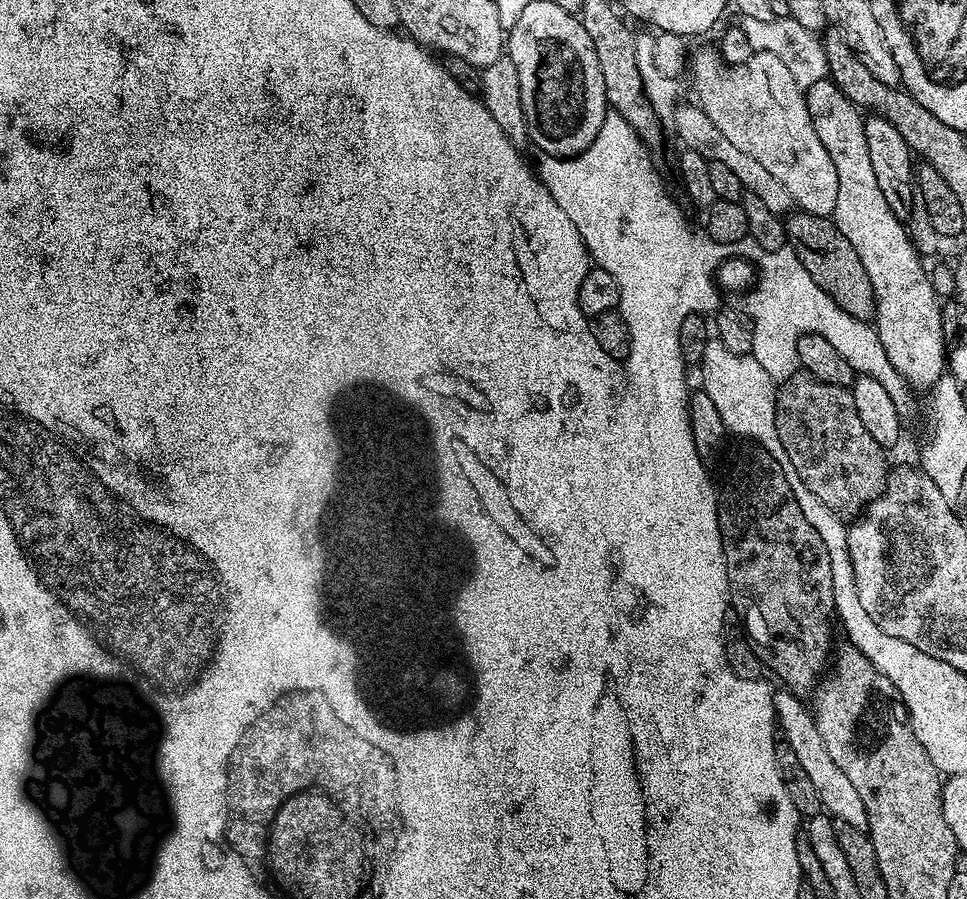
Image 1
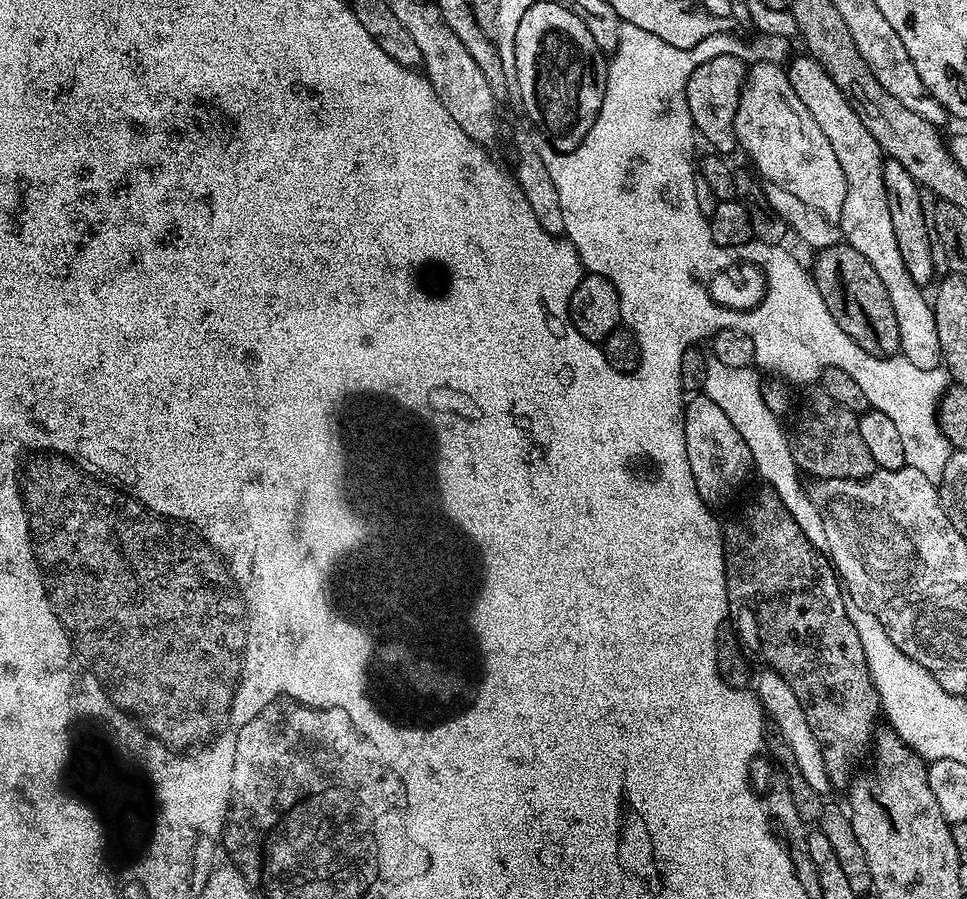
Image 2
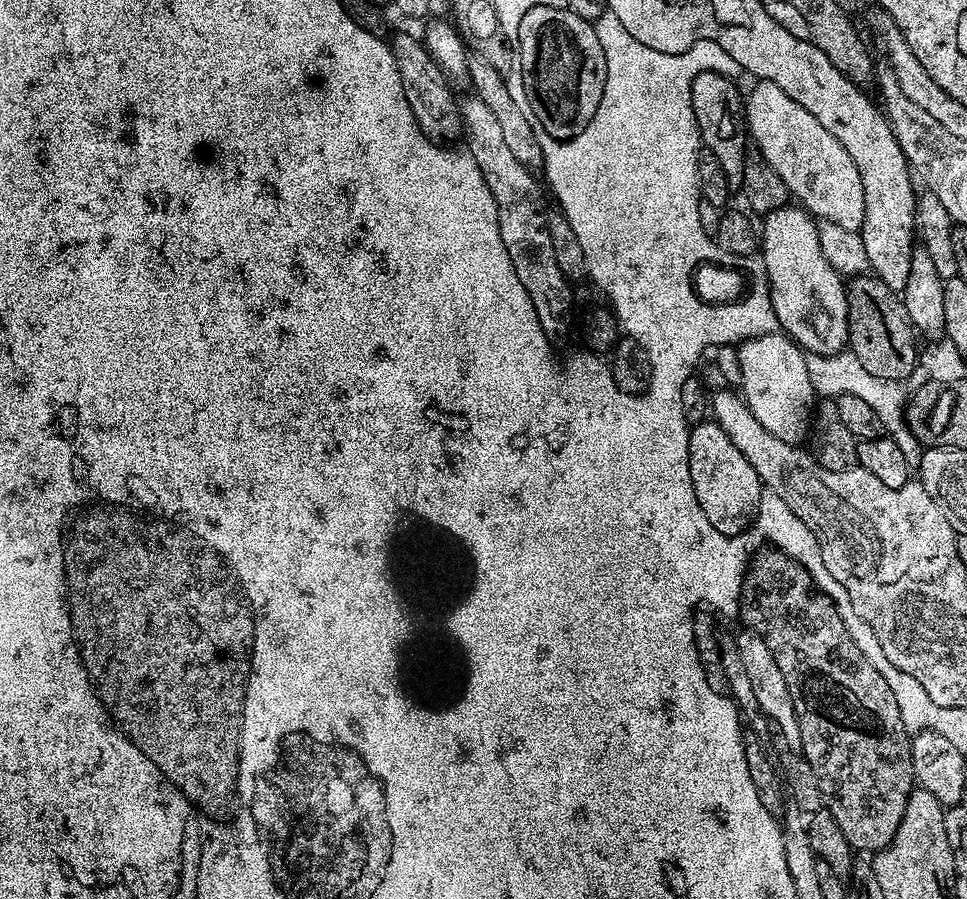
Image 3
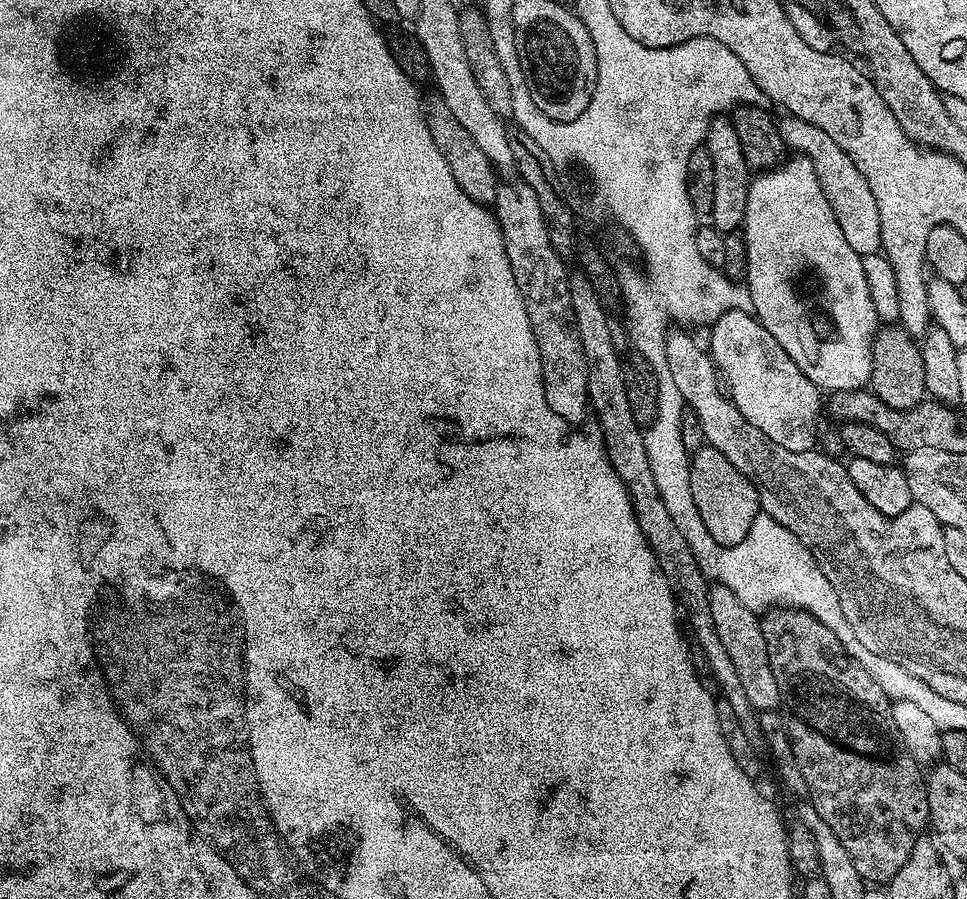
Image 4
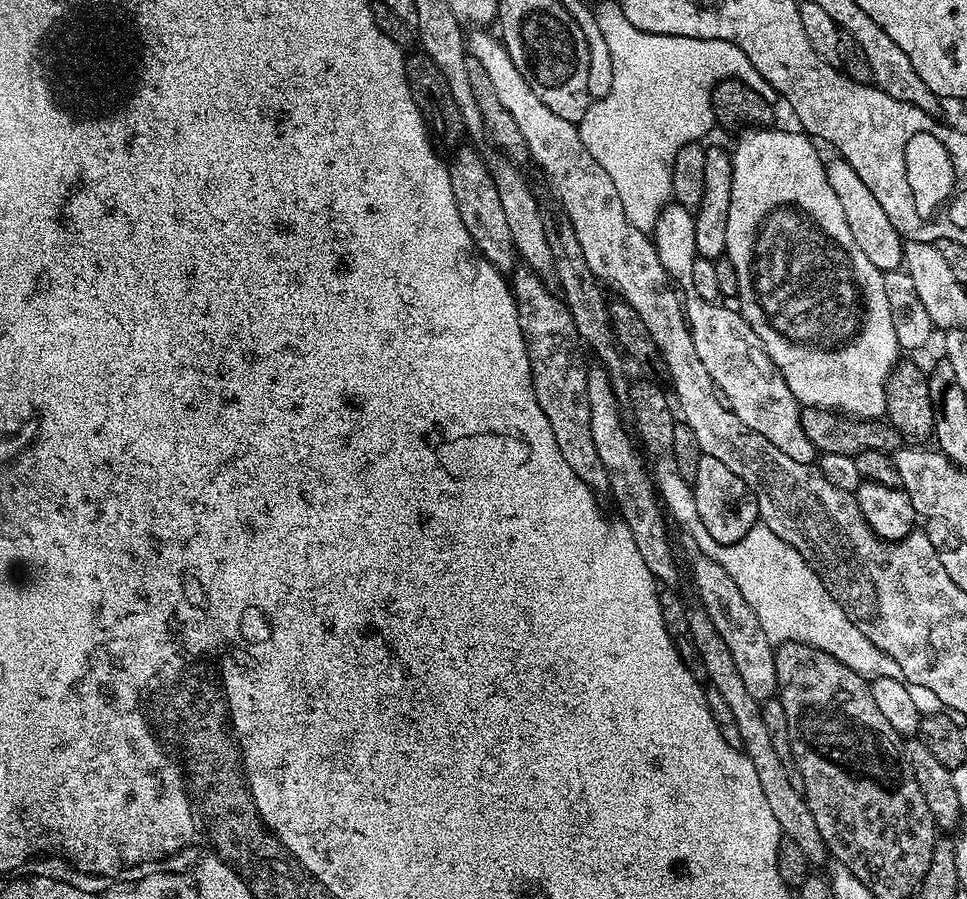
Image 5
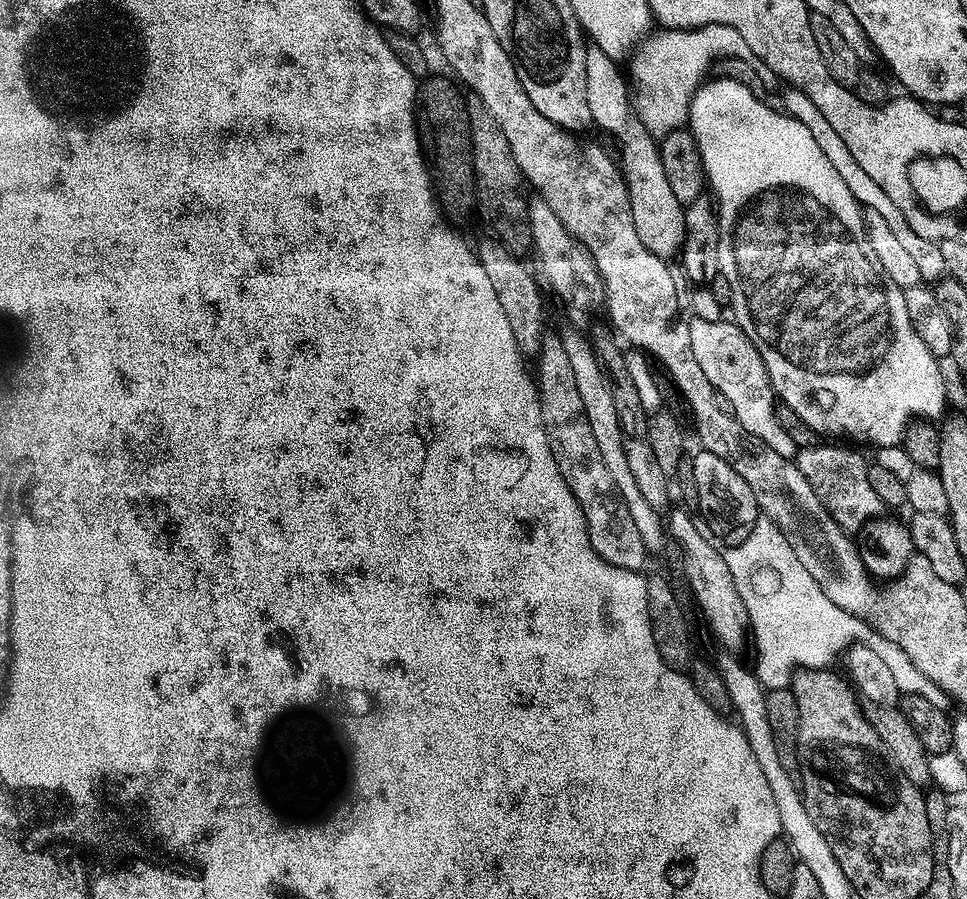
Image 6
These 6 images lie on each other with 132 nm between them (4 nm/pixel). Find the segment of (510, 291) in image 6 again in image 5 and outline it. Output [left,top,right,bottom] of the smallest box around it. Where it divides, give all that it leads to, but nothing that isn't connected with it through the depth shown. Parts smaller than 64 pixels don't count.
[448,146,518,273]

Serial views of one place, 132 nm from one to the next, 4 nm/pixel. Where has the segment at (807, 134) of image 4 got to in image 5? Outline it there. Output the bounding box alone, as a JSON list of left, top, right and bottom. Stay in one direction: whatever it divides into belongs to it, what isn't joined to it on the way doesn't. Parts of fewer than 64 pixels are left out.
[826,159,905,272]

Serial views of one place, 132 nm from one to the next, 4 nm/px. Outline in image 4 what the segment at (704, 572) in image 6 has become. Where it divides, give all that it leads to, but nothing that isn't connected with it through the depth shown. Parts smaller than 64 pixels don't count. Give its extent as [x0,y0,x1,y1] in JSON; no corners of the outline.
[708,583,781,710]

